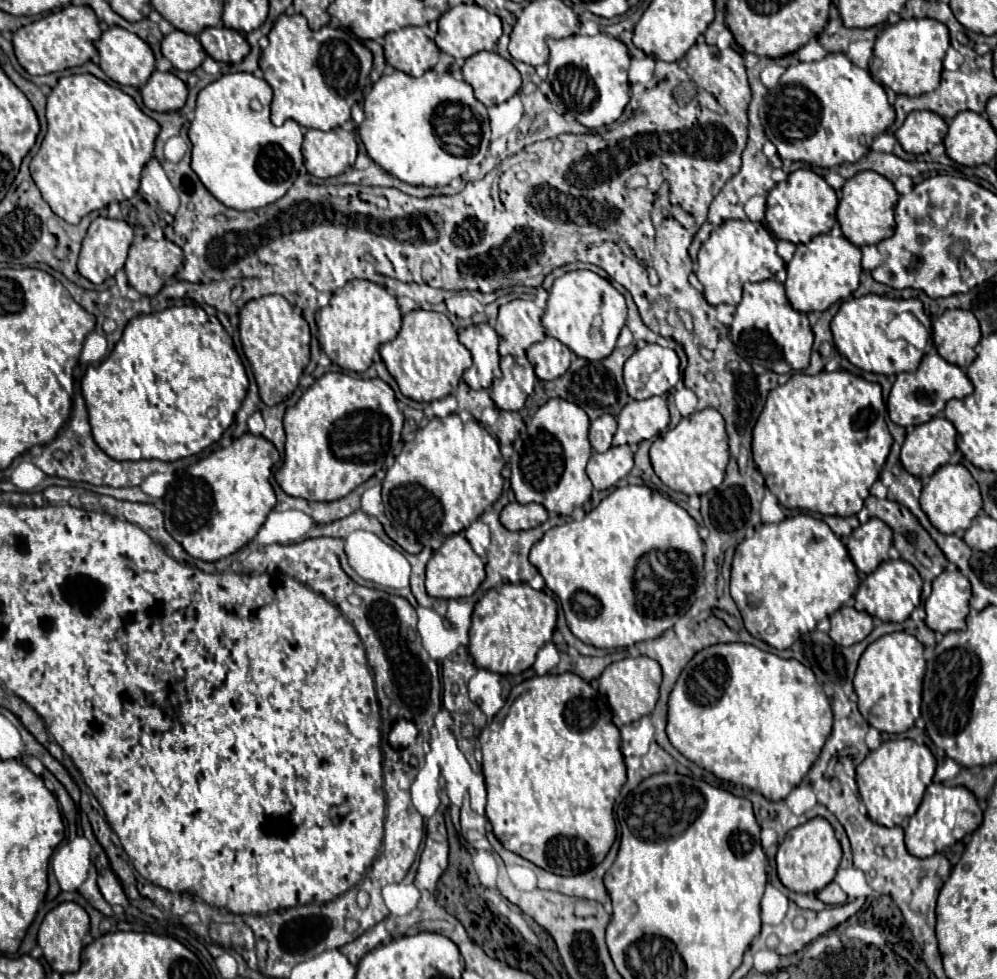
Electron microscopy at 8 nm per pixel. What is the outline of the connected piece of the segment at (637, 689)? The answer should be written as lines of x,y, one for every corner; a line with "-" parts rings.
640,655
636,659
628,657
628,659
608,665
608,669
604,669
604,673
600,675
598,685
600,685
600,693
606,695
610,707
612,707
614,725
622,727
626,723
640,719
642,715
650,715
660,697
660,691
658,691
660,683
662,683
660,665
656,665
656,661
650,657
644,657
644,655

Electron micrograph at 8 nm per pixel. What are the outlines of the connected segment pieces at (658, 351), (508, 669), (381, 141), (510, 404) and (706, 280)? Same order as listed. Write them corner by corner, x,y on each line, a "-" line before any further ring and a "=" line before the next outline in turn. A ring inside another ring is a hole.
644,345
626,361
623,379
632,399
666,395
680,381
680,359
672,349
=
526,583
496,585
486,591
472,613
468,651
474,657
474,665
500,675
518,675
530,669
538,649
552,641
557,617
556,601
544,591
534,591
=
430,69
422,77
412,77
402,71
394,71
392,75
382,75
372,85
370,93
364,99
364,115
366,119
358,127
358,135
368,155
386,173
408,185
422,185
422,187
448,185
452,179
462,177
470,163
480,163
484,159
484,153
488,153
490,125
488,125
486,107
480,101
476,101
468,83
456,81
450,73
438,73
-
464,105
470,111
468,117
462,115
=
502,357
500,361
502,377
492,383
492,401
498,409
504,411
520,411
524,407
526,397
534,391
536,375
530,367
520,365
514,357
=
745,220
724,221
716,227
698,253
696,277
704,285
704,297
710,305
738,305
742,285
746,281
766,281
784,269
784,259
776,251
776,241
763,222

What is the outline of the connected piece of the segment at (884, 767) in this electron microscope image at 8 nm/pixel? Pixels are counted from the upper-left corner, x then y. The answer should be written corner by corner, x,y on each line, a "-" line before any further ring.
894,739
870,751
856,767
856,783
868,817
884,827
902,825
904,819
916,813
926,787
932,783
938,760
944,758
945,753
931,739
924,740
922,744
912,739

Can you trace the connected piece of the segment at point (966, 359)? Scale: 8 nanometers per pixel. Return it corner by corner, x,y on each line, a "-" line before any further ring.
950,309
934,321
932,341
948,363
966,371
976,357
974,347
980,341
980,325
972,313

